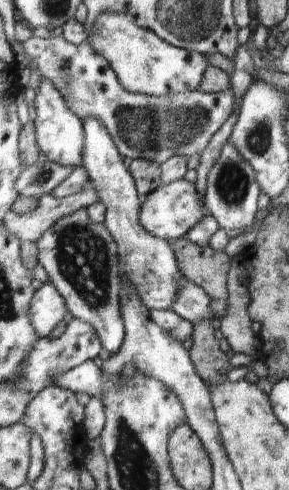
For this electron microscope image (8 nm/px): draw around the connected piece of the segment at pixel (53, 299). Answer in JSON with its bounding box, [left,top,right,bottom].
[28,281,67,338]

